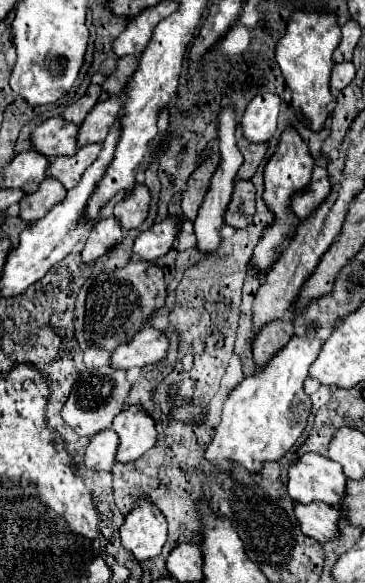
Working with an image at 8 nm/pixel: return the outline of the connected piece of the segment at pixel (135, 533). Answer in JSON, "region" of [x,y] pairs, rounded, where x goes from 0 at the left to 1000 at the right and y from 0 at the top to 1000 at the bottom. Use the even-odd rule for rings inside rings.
{"region":[[[381,856],[332,901],[332,925],[381,966],[425,959],[458,928],[458,894],[419,863]]]}

